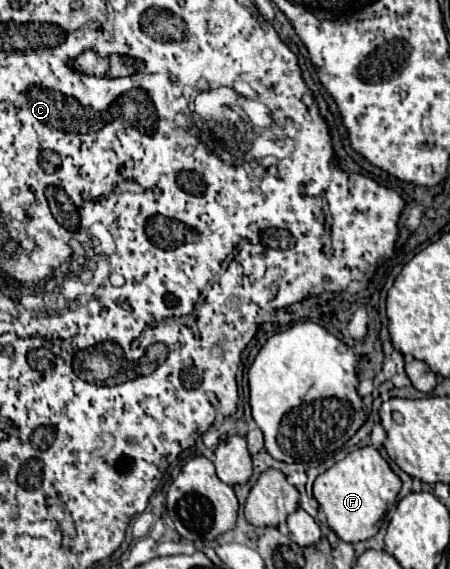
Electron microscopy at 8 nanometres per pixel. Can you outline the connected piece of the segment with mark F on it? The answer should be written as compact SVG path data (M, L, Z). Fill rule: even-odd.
M361 447L349 453L343 461L321 473L313 483L313 495L325 513L327 525L345 543L371 539L379 531L379 521L387 513L387 503L397 499L401 479L391 471L389 463L375 447Z

